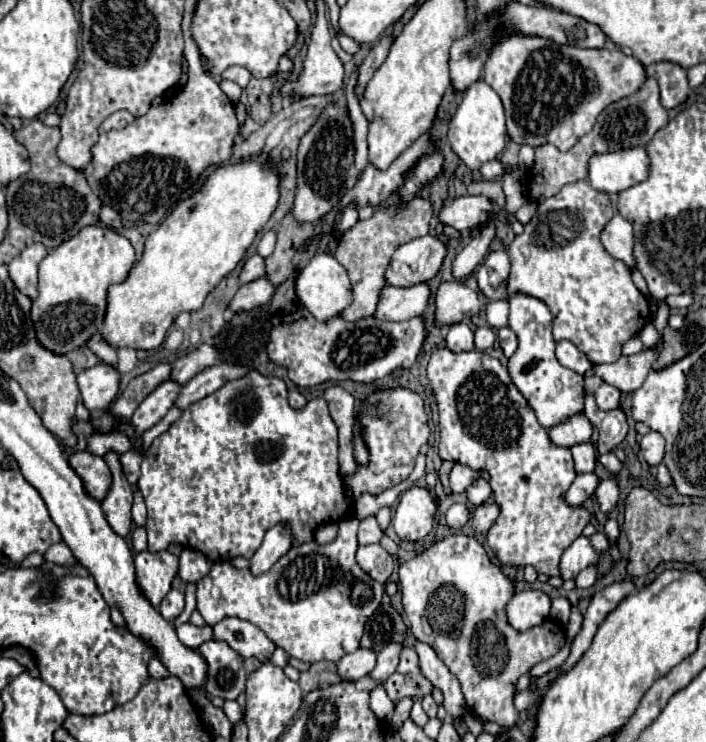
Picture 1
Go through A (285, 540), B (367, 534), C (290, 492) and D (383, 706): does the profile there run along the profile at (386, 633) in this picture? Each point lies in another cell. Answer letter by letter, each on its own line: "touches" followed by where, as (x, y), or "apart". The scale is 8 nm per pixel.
A: apart
B: apart
C: apart
D: apart

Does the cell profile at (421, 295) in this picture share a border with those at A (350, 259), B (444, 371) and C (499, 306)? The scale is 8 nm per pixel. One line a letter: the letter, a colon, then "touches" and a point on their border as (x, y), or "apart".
A: touches (378, 299)
B: apart
C: apart

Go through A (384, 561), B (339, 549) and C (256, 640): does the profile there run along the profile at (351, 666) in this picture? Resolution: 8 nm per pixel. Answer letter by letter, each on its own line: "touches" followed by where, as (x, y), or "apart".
A: apart
B: touches (345, 655)
C: apart

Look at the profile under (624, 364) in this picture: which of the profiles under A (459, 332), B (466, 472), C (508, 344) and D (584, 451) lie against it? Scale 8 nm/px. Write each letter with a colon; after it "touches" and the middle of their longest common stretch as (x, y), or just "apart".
A: apart
B: apart
C: apart
D: apart

